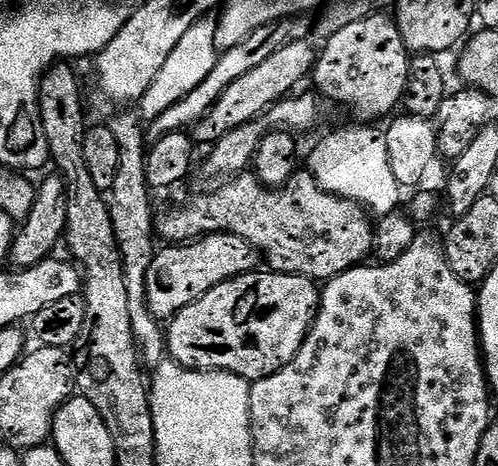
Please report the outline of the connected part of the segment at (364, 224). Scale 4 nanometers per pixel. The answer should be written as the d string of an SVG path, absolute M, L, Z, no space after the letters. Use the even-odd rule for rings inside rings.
M250 170L231 175L219 183L222 184L219 188L192 197L183 208L174 208L163 216L161 213L156 220L157 235L161 239L163 236L166 242L189 242L211 232L231 232L232 235L247 240L261 255L263 252L270 263L267 265L273 271L296 272L315 282L330 280L341 272L361 265L365 261L362 259L373 253L375 221L357 200L326 191L318 184L313 171L305 171L295 170L284 183L270 187L263 184Z

